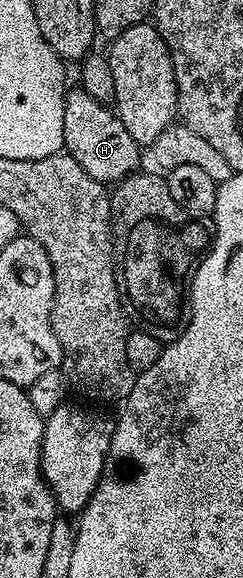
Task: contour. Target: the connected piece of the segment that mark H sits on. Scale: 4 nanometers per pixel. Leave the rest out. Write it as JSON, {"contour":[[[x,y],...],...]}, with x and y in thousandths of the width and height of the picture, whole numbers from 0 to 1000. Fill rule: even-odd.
{"contour":[[[325,149],[296,151],[267,170],[259,254],[272,268],[296,270],[333,294],[350,294],[350,301],[399,308],[428,322],[486,318],[576,289],[580,253],[556,244],[547,232],[514,225],[486,199],[444,182],[366,170],[366,163],[350,163]]]}

